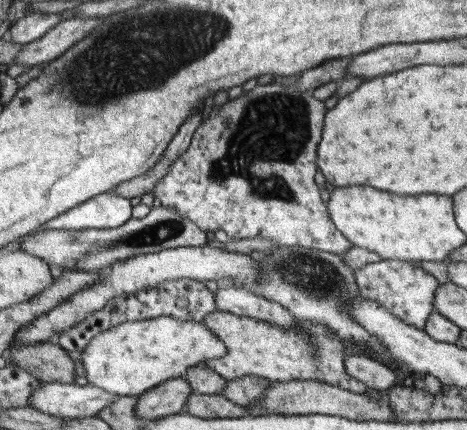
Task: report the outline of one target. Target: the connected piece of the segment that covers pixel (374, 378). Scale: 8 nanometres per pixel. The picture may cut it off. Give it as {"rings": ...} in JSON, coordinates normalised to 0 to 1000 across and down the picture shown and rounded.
{"rings":[[[775,823],[775,828],[741,828],[737,833],[741,870],[762,879],[771,893],[779,893],[788,907],[809,907],[831,916],[831,907],[844,898],[844,865],[827,856],[809,833]]]}

